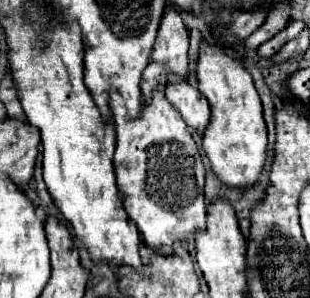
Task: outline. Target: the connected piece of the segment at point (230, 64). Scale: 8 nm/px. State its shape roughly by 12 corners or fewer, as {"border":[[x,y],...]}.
{"border":[[202,39],[196,77],[210,103],[202,141],[226,185],[248,189],[266,159],[252,75]]}

